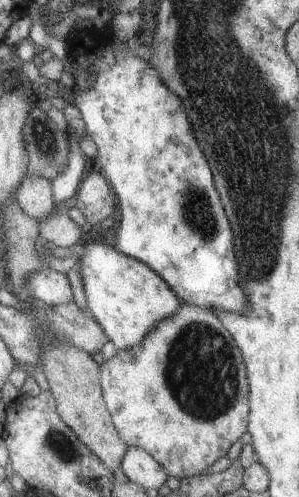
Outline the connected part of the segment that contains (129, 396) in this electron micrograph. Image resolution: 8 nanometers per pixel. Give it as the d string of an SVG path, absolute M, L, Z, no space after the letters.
M182 302L180 308L170 318L162 320L156 328L152 328L150 334L140 344L136 344L128 350L117 350L114 357L106 359L100 364L100 386L102 386L104 400L108 410L110 410L112 422L114 422L120 438L124 440L128 447L144 448L156 462L160 462L170 476L176 476L178 479L193 477L202 474L204 470L208 470L216 460L226 457L230 446L240 440L242 434L248 430L249 384L242 351L236 344L234 337L210 308L198 308L198 306Z

